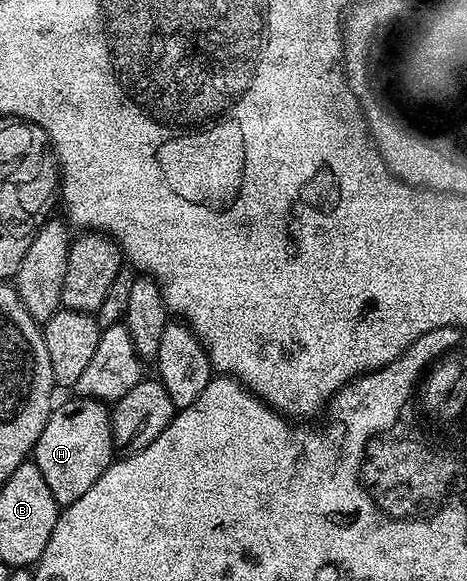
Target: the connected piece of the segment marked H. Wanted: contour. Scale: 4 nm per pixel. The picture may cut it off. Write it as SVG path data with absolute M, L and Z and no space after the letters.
M90 398L74 399L54 405L51 417L45 422L45 430L41 430L41 438L37 438L33 453L33 463L37 470L41 470L53 498L61 506L77 502L77 498L81 498L81 494L85 494L85 490L89 490L89 486L93 486L93 482L97 482L97 478L101 478L101 474L111 465L111 452L116 451L111 440L111 413L108 405L104 401Z

